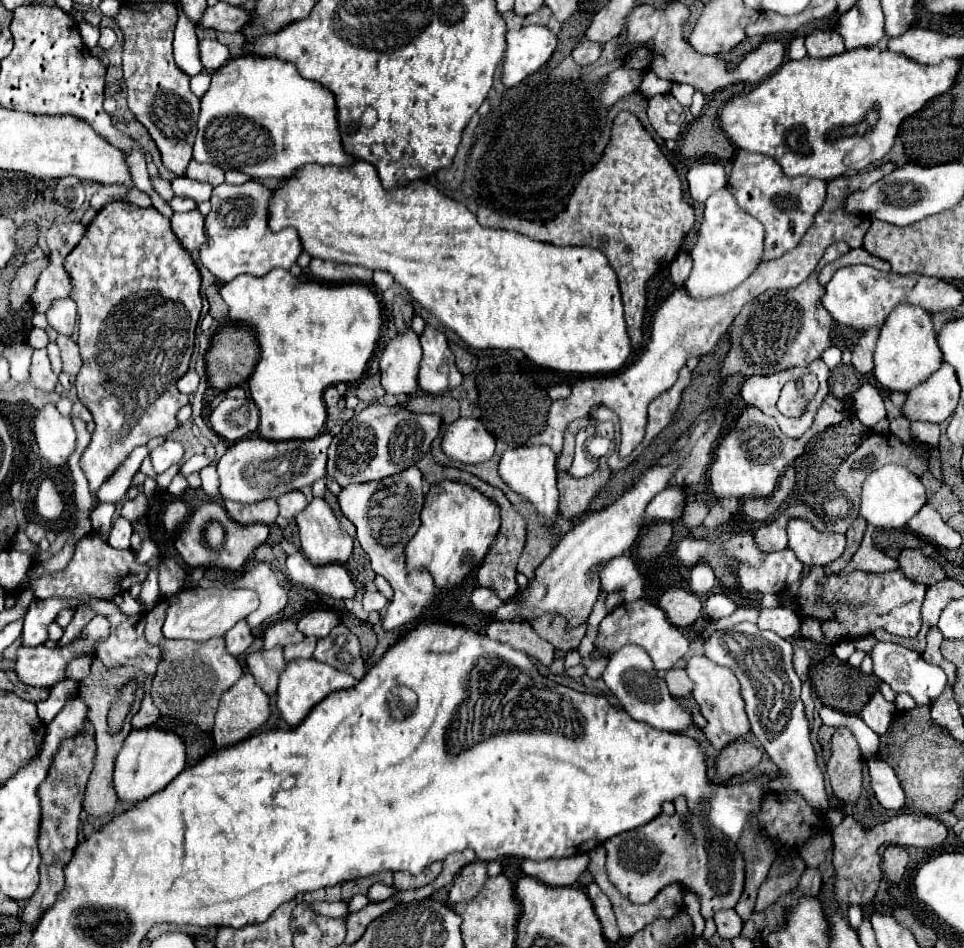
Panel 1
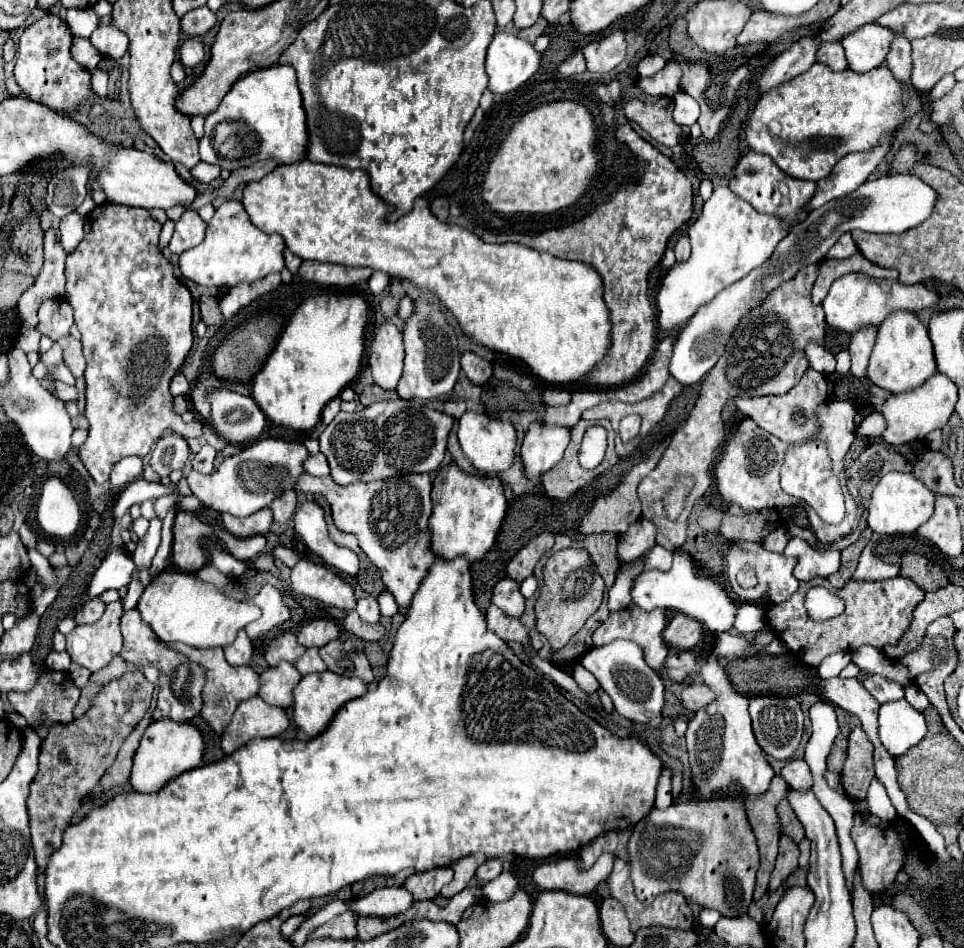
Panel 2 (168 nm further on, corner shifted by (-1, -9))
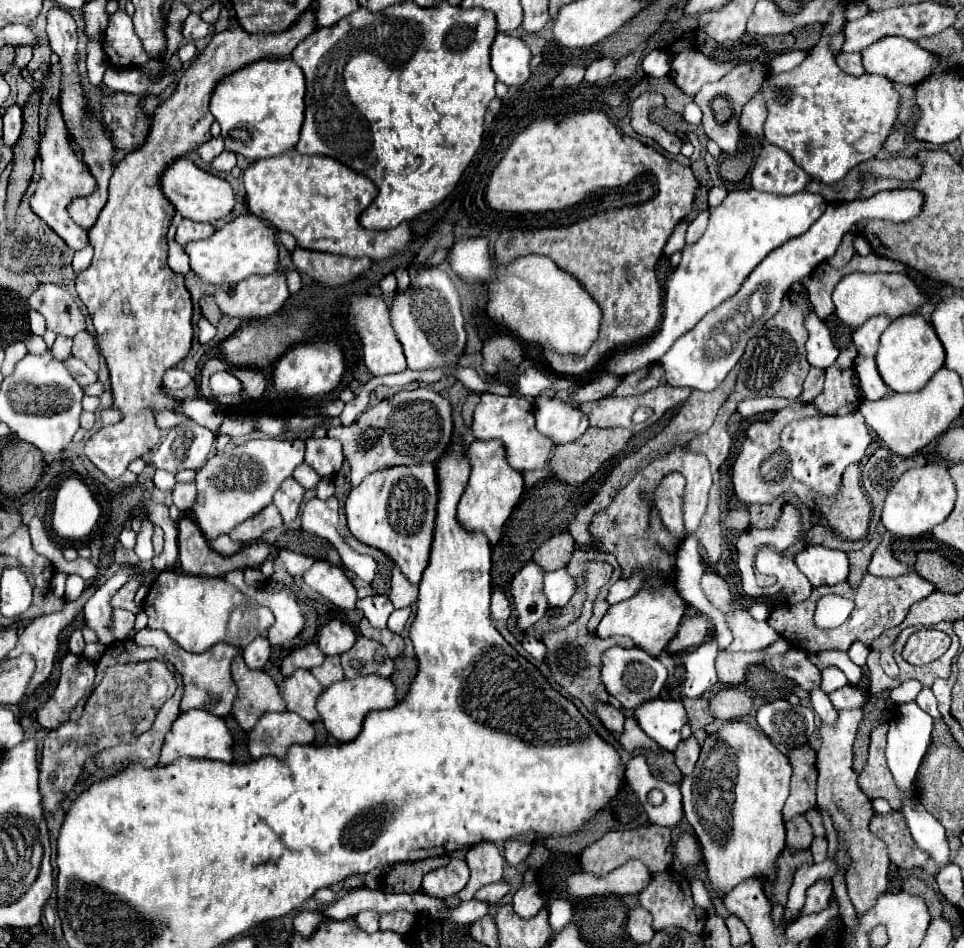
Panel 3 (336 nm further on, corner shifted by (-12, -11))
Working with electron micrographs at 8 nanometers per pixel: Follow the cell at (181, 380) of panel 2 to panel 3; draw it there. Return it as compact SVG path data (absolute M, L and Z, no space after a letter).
M169 369L169 371L165 373L165 377L163 377L163 385L165 385L165 389L169 389L169 391L185 389L191 381L193 381L193 377L191 377L187 371L183 371L183 369Z

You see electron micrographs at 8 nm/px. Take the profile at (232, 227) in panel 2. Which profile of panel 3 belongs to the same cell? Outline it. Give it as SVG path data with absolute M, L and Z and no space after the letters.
M241 213L241 215L235 215L221 229L217 229L209 239L193 241L185 245L185 253L191 259L191 269L205 283L233 287L251 275L271 275L277 271L279 249L277 249L275 237L277 237L275 229L269 227L263 219L251 213Z

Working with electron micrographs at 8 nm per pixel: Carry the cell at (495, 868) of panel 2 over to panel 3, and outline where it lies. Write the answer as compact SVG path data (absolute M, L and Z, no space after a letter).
M511 839L505 843L505 861L509 865L519 865L525 861L525 857L531 851L531 841L519 841L519 839Z

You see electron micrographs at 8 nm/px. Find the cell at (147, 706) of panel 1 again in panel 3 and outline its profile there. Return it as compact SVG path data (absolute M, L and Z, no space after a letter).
M141 629L135 635L135 643L145 647L145 645L153 645L161 657L165 661L171 661L171 665L177 669L177 673L181 675L183 681L183 701L181 701L181 711L189 711L189 709L207 709L209 713L215 713L217 717L225 717L231 711L233 699L237 695L237 687L231 679L231 661L233 657L239 653L237 647L227 645L227 643L217 643L211 649L203 651L203 653L189 653L185 649L181 649L179 645L175 645L167 633L157 631L157 629Z

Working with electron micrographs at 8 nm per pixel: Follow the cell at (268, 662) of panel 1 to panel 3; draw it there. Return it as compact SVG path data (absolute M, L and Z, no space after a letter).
M297 669L291 677L285 677L283 683L279 685L279 693L287 703L287 711L293 711L307 721L315 721L319 717L315 703L321 691L323 687L307 669Z

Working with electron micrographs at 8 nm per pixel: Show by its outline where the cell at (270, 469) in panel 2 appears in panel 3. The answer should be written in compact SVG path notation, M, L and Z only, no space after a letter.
M299 437L289 439L251 439L233 451L217 453L197 471L197 499L191 507L191 517L197 521L207 539L219 533L229 533L237 523L263 511L279 485L293 477L293 471L303 463L305 441Z

